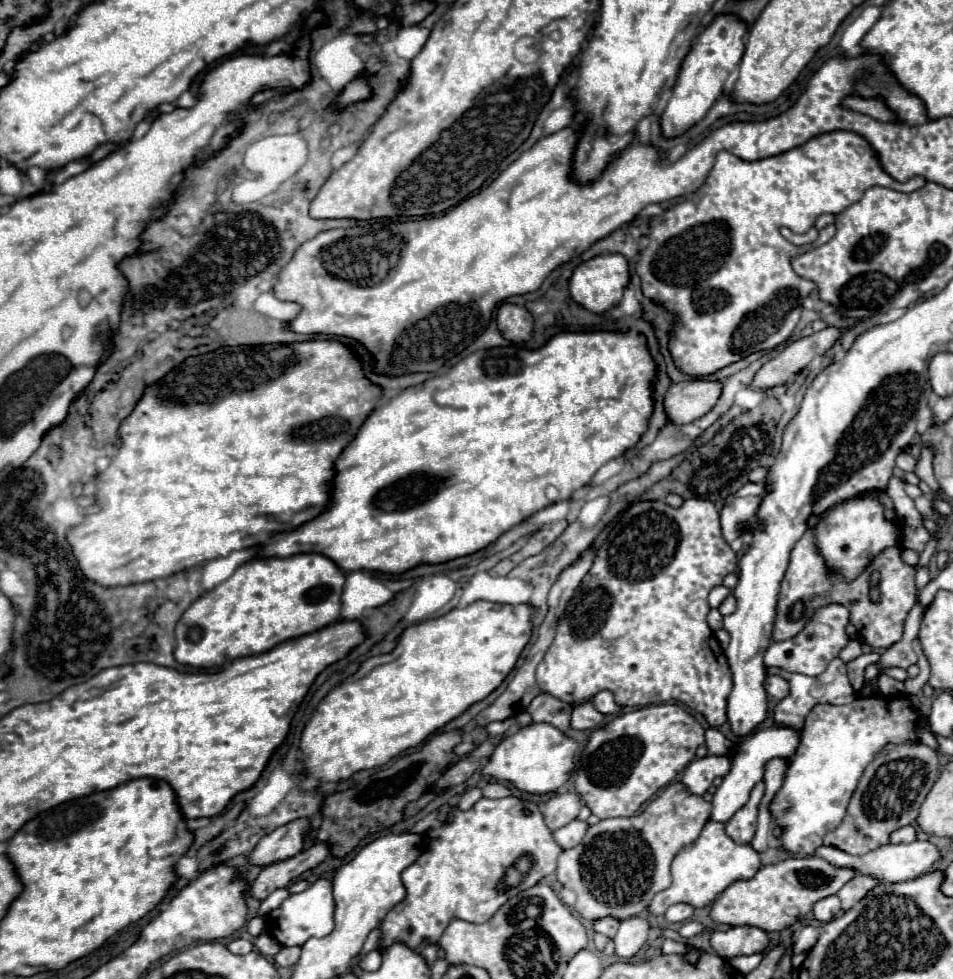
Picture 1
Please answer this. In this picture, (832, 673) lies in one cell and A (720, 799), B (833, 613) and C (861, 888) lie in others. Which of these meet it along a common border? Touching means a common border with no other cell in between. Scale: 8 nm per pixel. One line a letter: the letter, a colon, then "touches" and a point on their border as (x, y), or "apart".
A: touches (787, 727)
B: touches (801, 672)
C: apart

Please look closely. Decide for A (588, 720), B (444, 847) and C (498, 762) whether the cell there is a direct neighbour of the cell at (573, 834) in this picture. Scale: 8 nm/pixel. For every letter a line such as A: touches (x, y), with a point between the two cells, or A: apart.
A: apart
B: touches (556, 841)
C: apart

